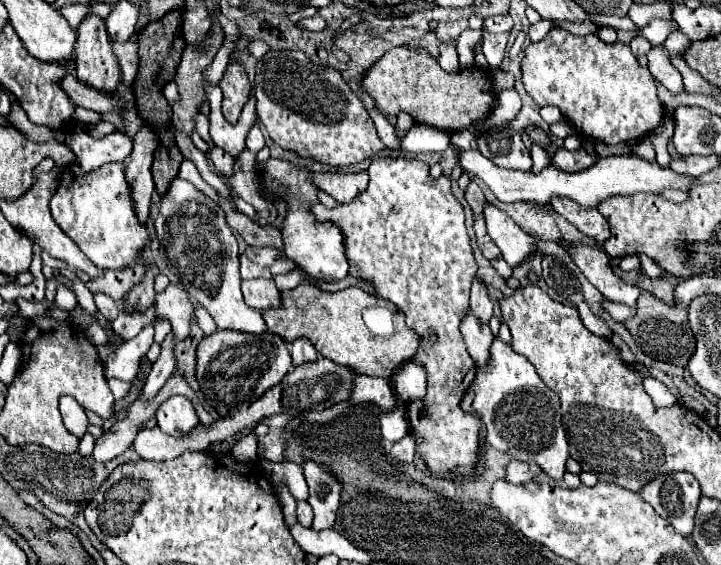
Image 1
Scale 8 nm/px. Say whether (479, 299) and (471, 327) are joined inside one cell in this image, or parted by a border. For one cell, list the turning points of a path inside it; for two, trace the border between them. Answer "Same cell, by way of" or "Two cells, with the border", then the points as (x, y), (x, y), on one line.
Two cells, with the border (469, 308), (472, 309), (473, 314), (476, 315), (476, 317), (482, 323), (488, 324)

